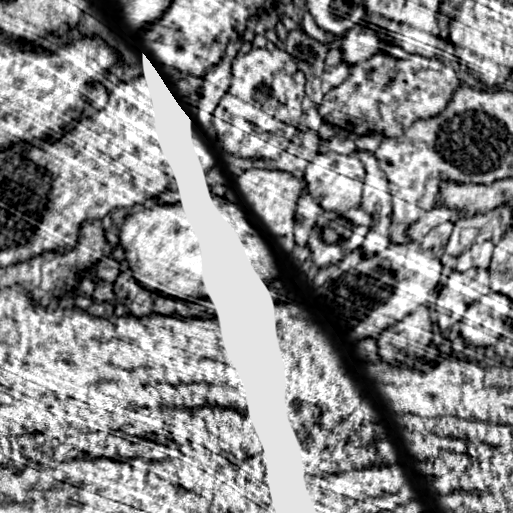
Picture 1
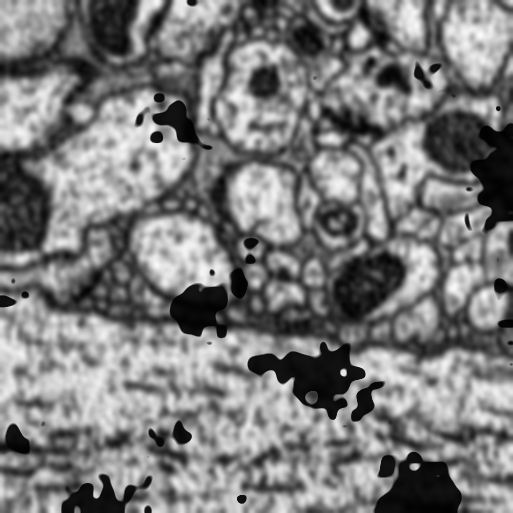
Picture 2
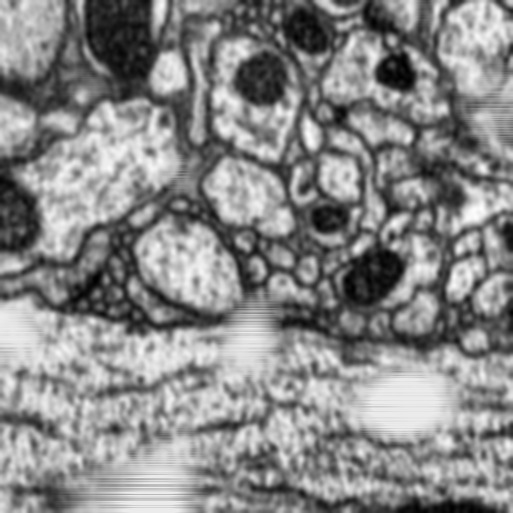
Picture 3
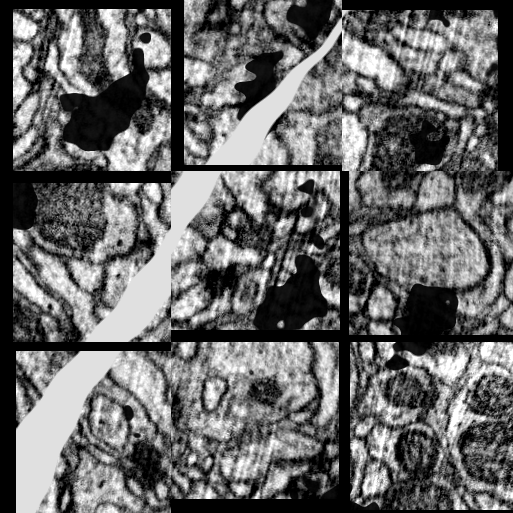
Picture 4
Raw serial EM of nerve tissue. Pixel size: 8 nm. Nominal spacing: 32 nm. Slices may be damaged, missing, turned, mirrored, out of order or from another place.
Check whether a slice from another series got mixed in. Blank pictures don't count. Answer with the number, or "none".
4

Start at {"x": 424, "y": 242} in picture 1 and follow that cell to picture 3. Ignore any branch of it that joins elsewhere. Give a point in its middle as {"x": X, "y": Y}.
{"x": 423, "y": 217}

